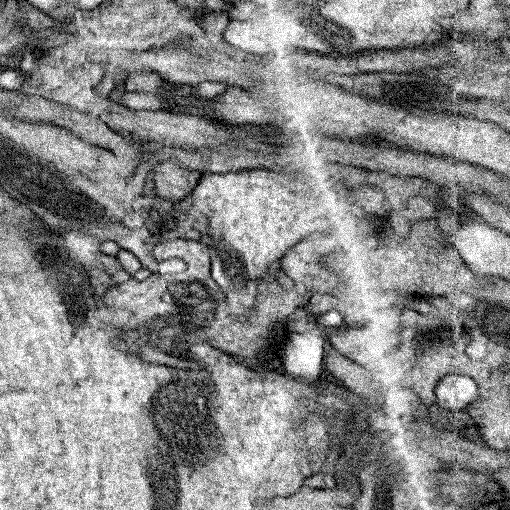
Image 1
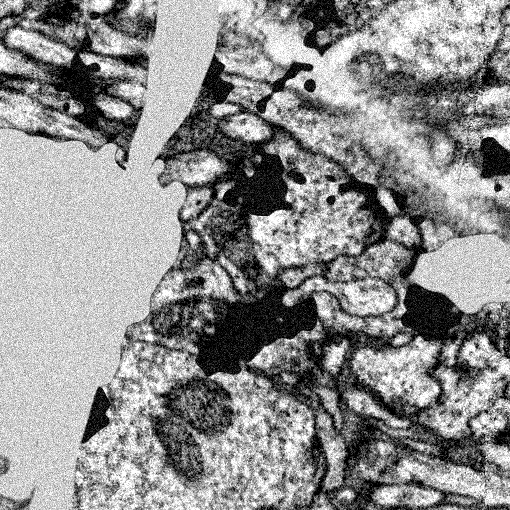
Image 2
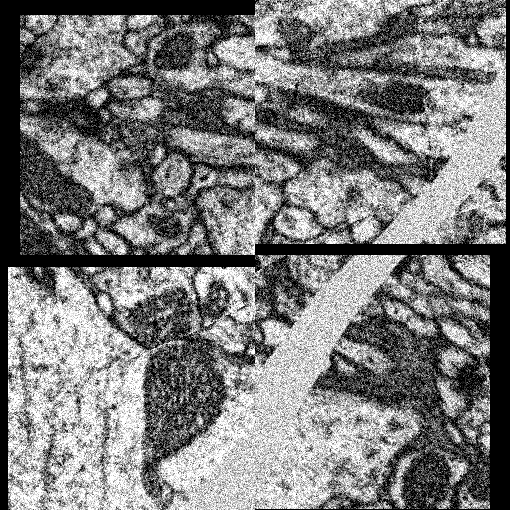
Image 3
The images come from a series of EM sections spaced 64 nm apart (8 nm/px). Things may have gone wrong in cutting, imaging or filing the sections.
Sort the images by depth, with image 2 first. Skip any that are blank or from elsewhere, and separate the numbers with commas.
2, 1, 3

